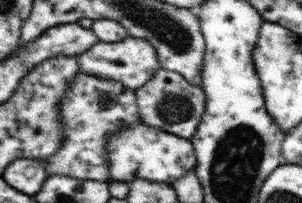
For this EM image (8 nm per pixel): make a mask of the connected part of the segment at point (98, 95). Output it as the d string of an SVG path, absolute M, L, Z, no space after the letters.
M79 71L64 93L64 99L60 101L60 114L64 126L64 143L60 151L50 157L50 171L47 175L62 174L79 180L111 182L106 152L108 139L118 133L118 129L143 124L135 90L124 87L118 81Z

